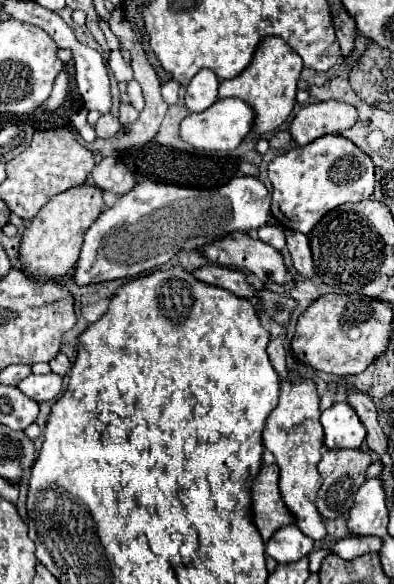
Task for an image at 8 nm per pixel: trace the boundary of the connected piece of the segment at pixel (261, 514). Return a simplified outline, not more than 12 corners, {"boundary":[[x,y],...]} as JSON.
{"boundary":[[277,464],[251,486],[251,514],[263,542],[293,524],[281,500]]}

